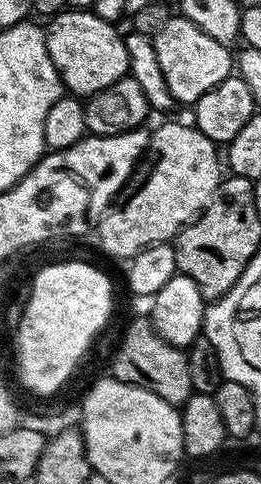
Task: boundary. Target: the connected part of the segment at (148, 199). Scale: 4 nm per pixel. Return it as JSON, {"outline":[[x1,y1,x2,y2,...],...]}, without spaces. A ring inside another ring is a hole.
{"outline":[[192,123,161,124,152,129,149,137,149,147,134,168,129,181,117,193,111,207,102,215,96,225,95,233,101,239,101,248,109,256,114,256,122,262,137,256,144,248,153,244,163,244,172,241,182,228,193,223,209,204,209,199,215,194,217,185,223,179,223,160,217,157,218,145,213,143,207,134,203,134]]}

